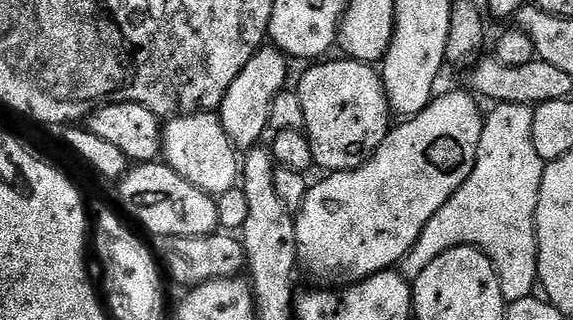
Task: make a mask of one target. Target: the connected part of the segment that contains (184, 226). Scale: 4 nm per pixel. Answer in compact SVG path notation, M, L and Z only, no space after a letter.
M139 163L128 168L117 188L122 212L140 221L149 232L156 233L156 238L207 237L219 229L215 197L181 179L166 163Z

